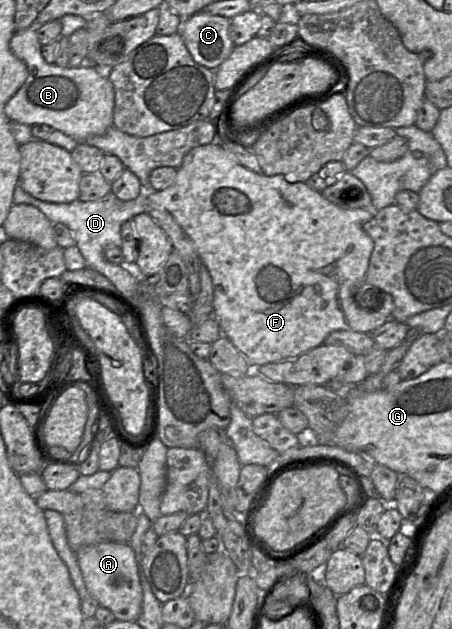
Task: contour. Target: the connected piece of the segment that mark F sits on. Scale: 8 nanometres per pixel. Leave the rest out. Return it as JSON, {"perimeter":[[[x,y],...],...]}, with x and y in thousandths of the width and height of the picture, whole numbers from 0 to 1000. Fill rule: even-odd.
{"perimeter":[[[487,224],[420,238],[407,248],[378,296],[361,302],[325,305],[330,331],[372,335],[429,385],[447,420],[458,424],[469,440],[471,504],[482,510],[491,533],[500,534],[546,568],[549,577],[558,582],[646,572],[712,548],[721,537],[741,526],[765,525],[819,531],[867,506],[872,493],[867,469],[808,450],[819,409],[827,396],[827,385],[805,364],[805,358],[825,345],[821,331],[759,332],[726,320],[710,305],[690,300],[677,291],[642,291],[626,278],[591,280],[555,272],[515,253],[491,234]],[[814,477],[836,490],[845,483],[854,496],[819,496],[812,486]]]}

